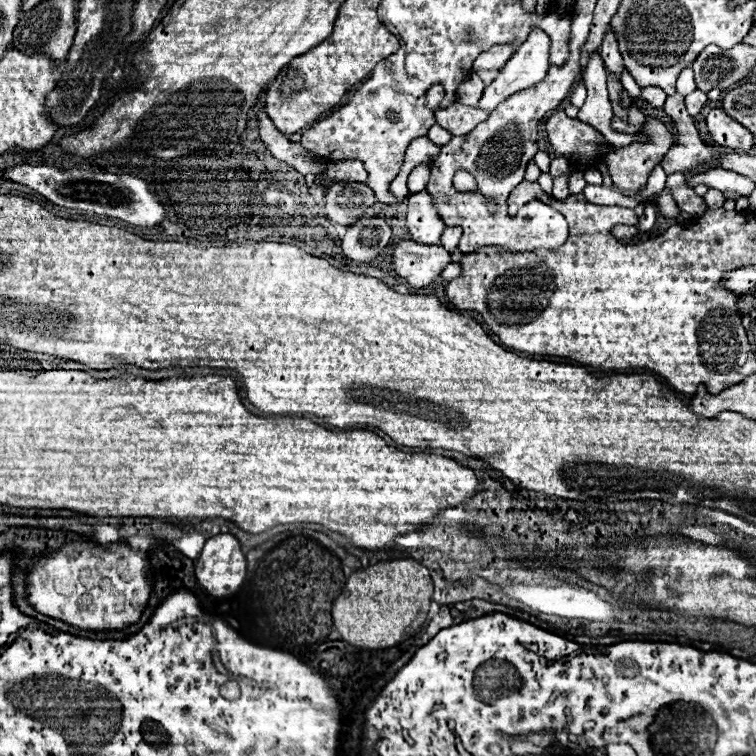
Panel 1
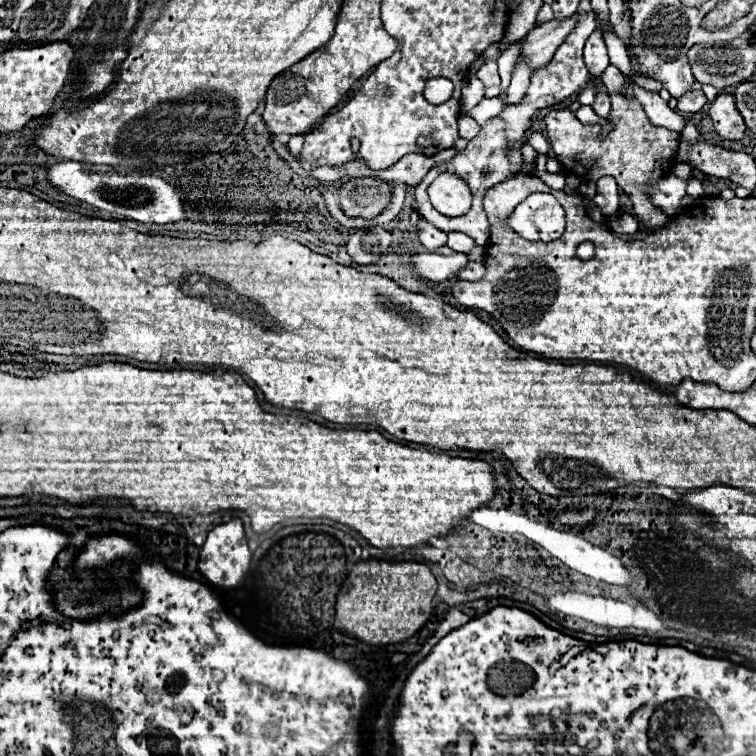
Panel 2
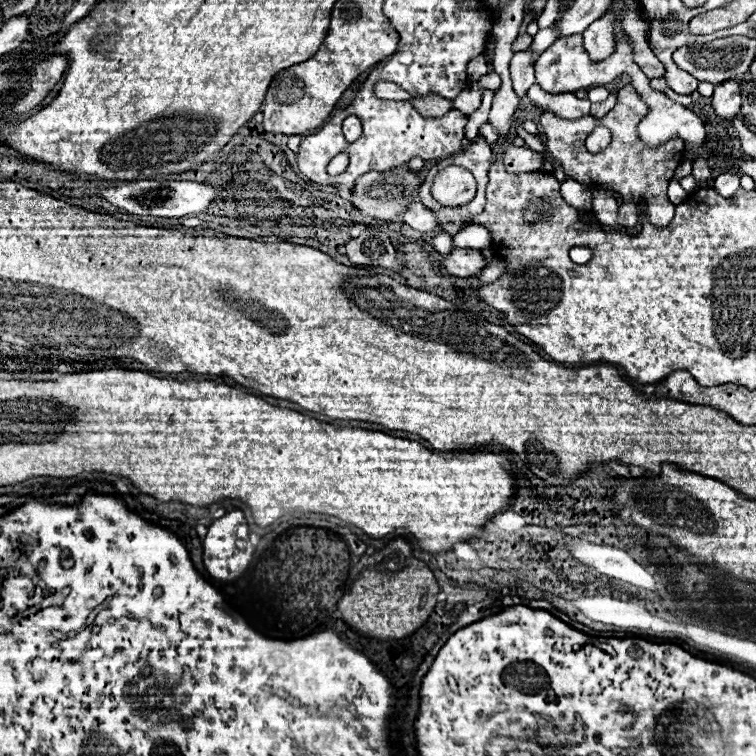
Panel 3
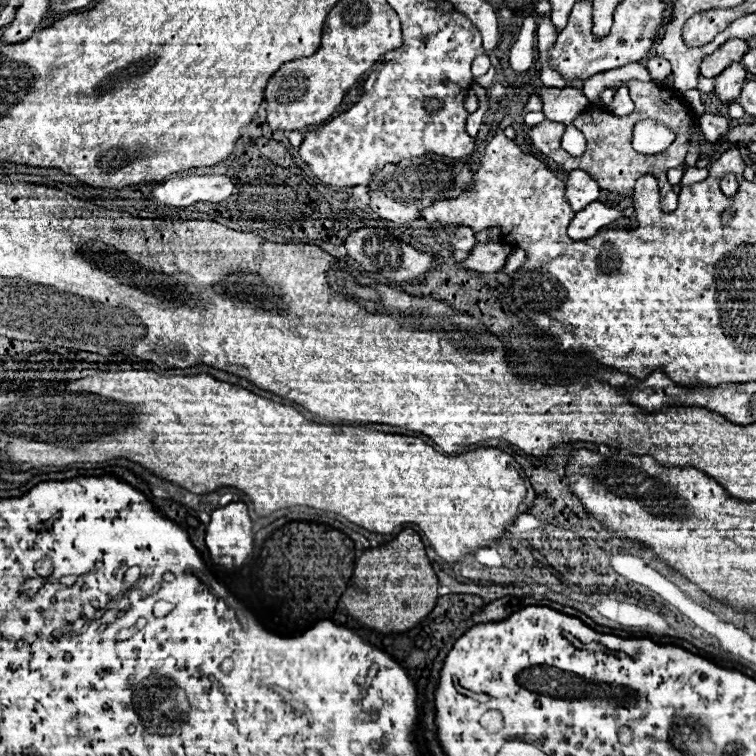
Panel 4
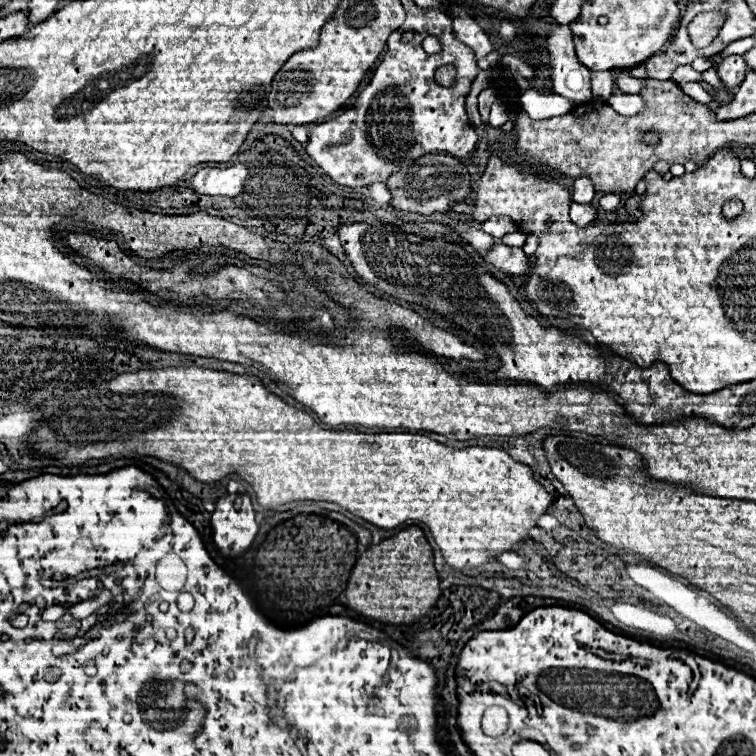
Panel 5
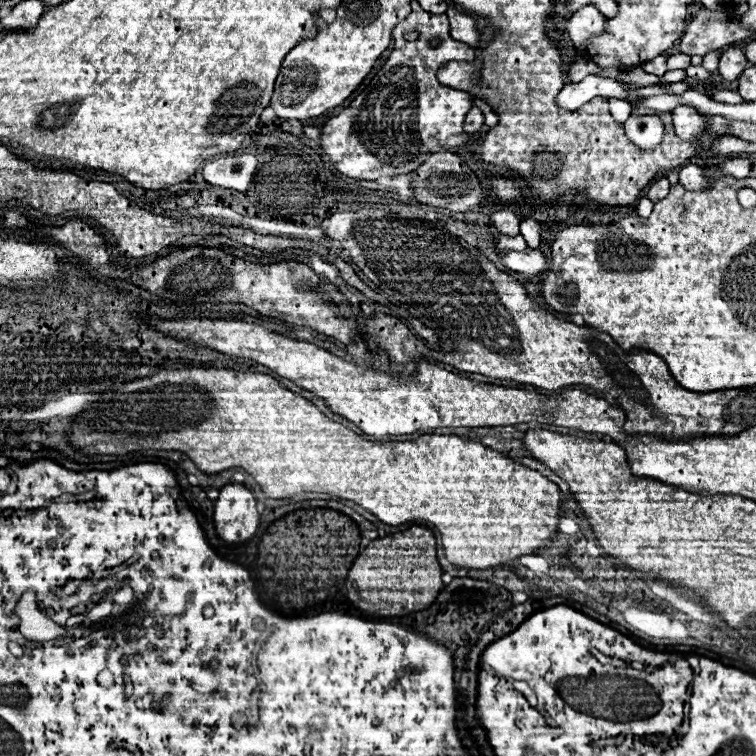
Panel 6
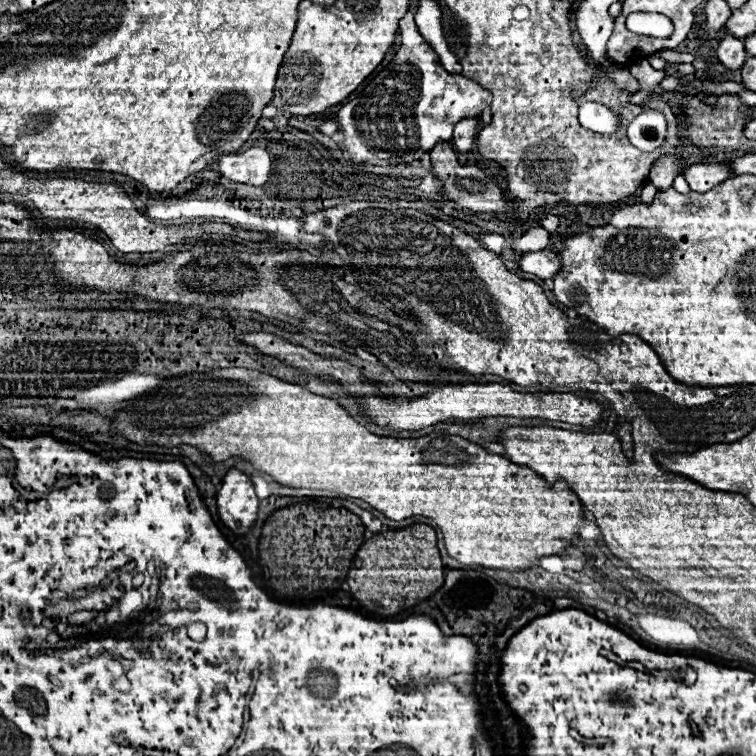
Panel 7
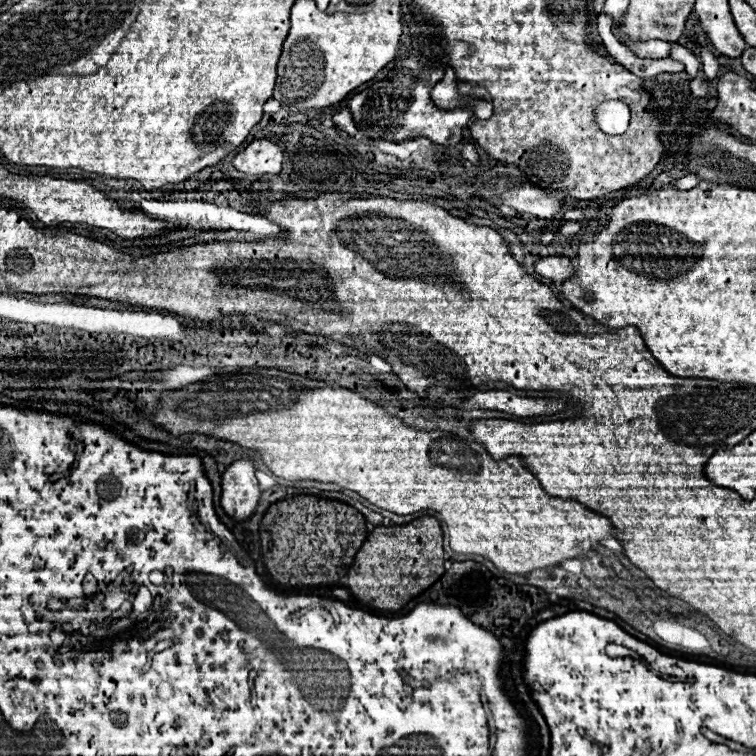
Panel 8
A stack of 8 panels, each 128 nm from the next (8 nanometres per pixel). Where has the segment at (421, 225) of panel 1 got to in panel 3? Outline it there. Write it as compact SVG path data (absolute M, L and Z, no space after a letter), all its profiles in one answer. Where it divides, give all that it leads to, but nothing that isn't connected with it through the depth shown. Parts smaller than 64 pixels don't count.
M438 234L432 238L432 246L440 252L440 254L448 254L454 250L452 246L452 236L450 234Z

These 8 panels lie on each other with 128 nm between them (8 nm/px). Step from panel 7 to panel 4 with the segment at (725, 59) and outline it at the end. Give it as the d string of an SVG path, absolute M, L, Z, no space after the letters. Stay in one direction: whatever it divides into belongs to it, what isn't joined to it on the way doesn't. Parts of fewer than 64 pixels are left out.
M738 62L730 64L722 74L718 74L714 78L714 88L716 88L720 102L728 104L728 102L736 100L744 86L744 78L746 78L746 68Z

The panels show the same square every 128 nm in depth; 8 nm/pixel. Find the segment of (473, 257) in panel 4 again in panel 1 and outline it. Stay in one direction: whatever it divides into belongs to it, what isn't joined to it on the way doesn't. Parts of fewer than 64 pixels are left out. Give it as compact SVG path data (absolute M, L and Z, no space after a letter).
M402 240L392 256L394 260L390 268L396 272L396 276L406 278L412 288L430 286L452 262L450 252L446 252L442 246L416 244L412 240Z

